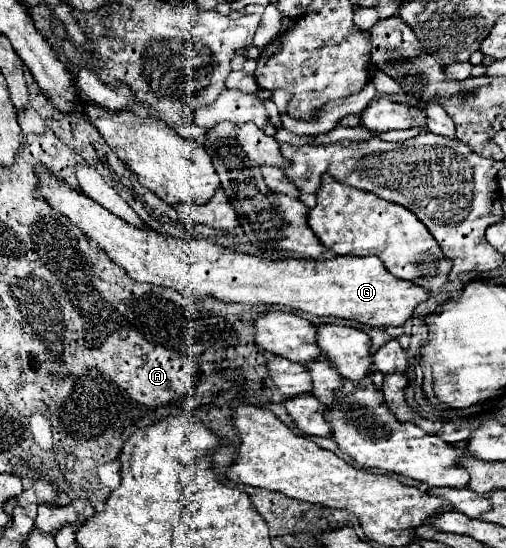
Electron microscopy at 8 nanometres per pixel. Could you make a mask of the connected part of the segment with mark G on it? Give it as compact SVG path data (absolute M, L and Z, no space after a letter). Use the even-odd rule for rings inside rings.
M37 169L37 173L41 177L37 195L45 197L57 213L69 217L135 281L173 287L187 297L211 295L221 301L249 305L285 305L317 317L335 315L355 319L369 327L403 325L413 315L413 309L431 297L431 293L419 285L393 277L377 257L337 255L321 261L267 261L229 251L227 247L213 245L207 239L173 239L155 231L145 231L125 223L91 197L69 189L45 169Z

